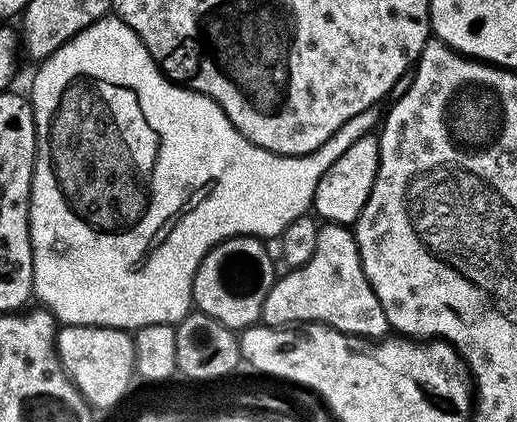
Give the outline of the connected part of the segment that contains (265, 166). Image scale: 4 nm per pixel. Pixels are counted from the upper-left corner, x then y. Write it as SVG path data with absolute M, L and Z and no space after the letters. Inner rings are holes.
M104 18L98 20L96 24L89 25L84 32L78 32L73 39L65 42L65 46L57 49L48 60L42 61L38 68L39 73L36 74L35 81L31 84L31 92L29 91L31 109L35 111L35 173L31 179L31 249L33 250L33 282L35 283L33 296L42 307L53 313L56 321L63 326L68 324L93 324L96 328L138 330L150 324L170 324L172 326L178 324L179 321L185 319L188 312L192 311L193 301L191 299L191 291L193 290L195 275L197 274L197 266L201 266L205 254L209 254L211 248L215 248L222 240L227 240L230 236L282 237L283 231L299 216L308 215L315 199L315 187L317 182L321 182L321 174L325 174L325 170L329 170L329 166L333 166L333 162L337 162L337 158L341 158L341 154L345 154L345 150L349 150L349 146L353 146L353 142L357 142L357 138L372 135L381 124L380 109L374 107L369 110L361 110L361 114L356 114L353 118L349 118L349 122L345 122L345 126L341 126L341 130L337 130L337 134L333 134L333 138L329 138L329 142L325 142L325 146L321 146L315 152L310 152L307 156L279 156L275 152L259 148L253 142L245 139L231 125L229 118L221 110L221 106L217 106L217 102L213 102L208 96L201 95L200 92L192 92L191 89L183 87L182 84L174 84L172 80L167 79L163 75L163 71L155 65L155 59L149 54L149 50L145 50L141 38L137 38L134 30L125 21L118 18Z

